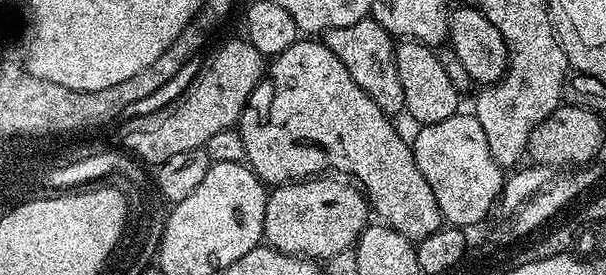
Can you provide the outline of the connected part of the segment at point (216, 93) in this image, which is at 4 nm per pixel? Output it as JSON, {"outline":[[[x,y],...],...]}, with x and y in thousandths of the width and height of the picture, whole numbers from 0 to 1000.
{"outline":[[[394,145],[373,153],[332,244],[323,298],[299,353],[274,371],[252,411],[228,415],[200,462],[198,513],[219,575],[246,607],[266,600],[281,578],[281,564],[335,542],[347,491],[360,491],[360,476],[384,465],[394,444],[404,389],[416,364],[416,338],[431,320],[429,291],[439,280],[439,211],[409,145]]]}

